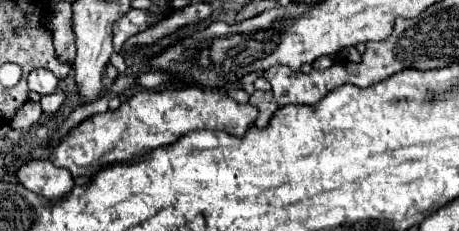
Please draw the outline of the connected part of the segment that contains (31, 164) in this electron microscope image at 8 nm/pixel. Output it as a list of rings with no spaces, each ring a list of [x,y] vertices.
[[[33,159],[17,169],[19,183],[45,199],[59,199],[67,195],[75,183],[67,169],[53,167],[49,159]]]

